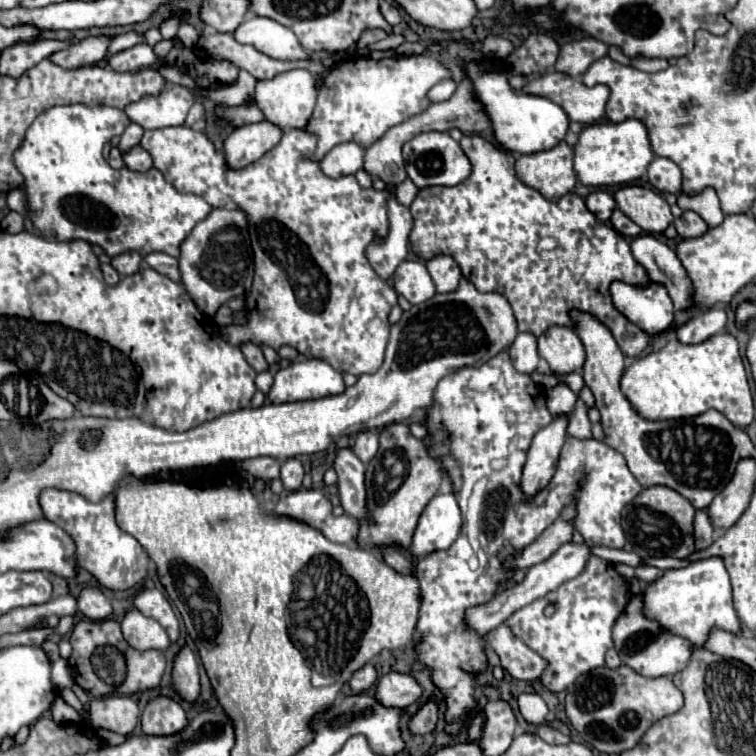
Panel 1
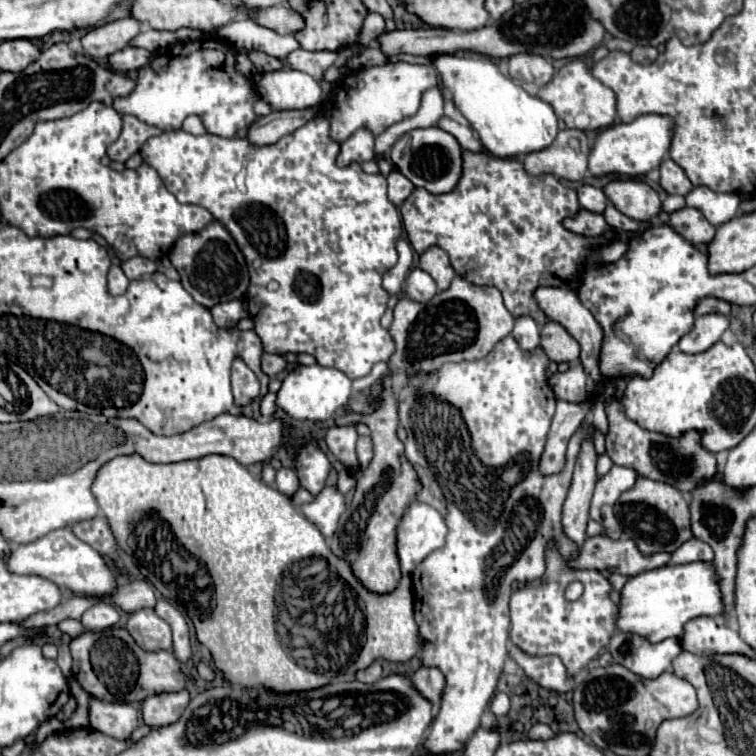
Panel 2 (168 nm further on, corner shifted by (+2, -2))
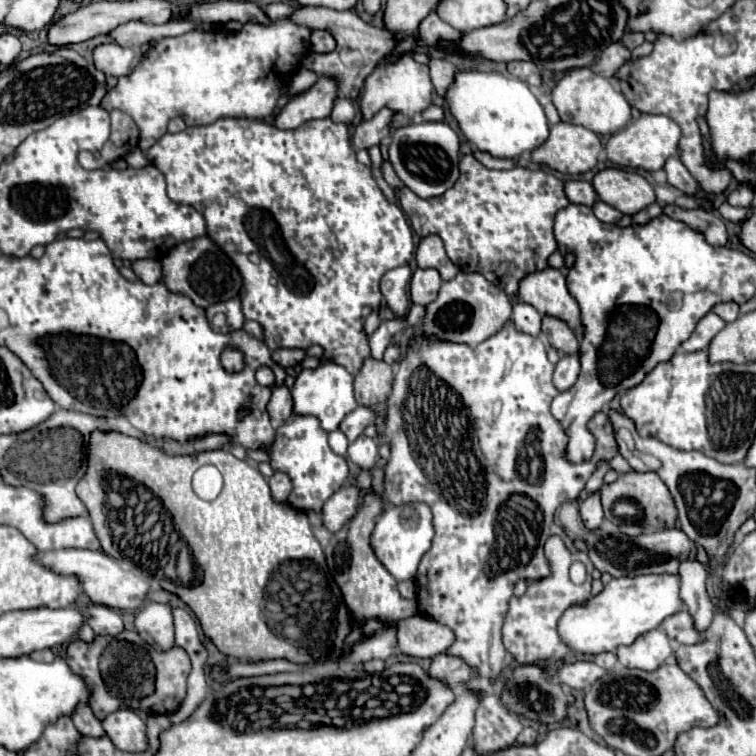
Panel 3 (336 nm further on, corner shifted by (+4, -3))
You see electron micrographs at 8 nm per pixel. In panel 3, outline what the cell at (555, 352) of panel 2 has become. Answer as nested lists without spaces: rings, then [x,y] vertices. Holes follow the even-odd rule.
[[[545,316],[543,334],[545,334],[549,346],[557,348],[561,354],[575,354],[579,350],[579,340],[577,340],[573,328],[569,328],[569,324],[559,318]]]

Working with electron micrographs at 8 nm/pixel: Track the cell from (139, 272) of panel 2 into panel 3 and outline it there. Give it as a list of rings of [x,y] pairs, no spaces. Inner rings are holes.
[[[135,260],[133,262],[133,272],[141,278],[145,284],[157,284],[161,280],[161,264],[159,260]]]

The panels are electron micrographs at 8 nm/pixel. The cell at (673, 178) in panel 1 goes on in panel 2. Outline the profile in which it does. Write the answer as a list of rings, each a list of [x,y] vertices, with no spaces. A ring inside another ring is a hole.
[[[663,159],[663,163],[659,165],[659,171],[661,171],[661,179],[659,179],[659,185],[667,191],[667,193],[675,193],[675,195],[687,195],[693,185],[691,181],[687,179],[685,171],[673,163],[671,159]]]

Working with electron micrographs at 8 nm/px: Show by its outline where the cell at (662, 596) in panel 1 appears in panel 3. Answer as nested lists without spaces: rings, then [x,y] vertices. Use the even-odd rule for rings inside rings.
[[[635,576],[613,578],[603,590],[583,604],[573,604],[559,618],[557,630],[563,644],[581,656],[597,656],[601,652],[615,652],[623,644],[631,644],[639,634],[657,628],[667,616],[679,612],[683,606],[679,598],[679,576]]]

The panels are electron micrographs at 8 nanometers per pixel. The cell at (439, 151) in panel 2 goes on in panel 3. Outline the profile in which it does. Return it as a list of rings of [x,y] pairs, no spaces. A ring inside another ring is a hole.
[[[421,122],[397,128],[389,146],[389,162],[401,182],[417,196],[441,196],[459,178],[459,138],[447,122]]]

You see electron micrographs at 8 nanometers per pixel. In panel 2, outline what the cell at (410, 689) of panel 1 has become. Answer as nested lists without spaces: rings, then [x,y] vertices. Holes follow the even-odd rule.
[[[421,667],[411,675],[411,683],[417,687],[417,691],[421,691],[421,695],[425,695],[425,699],[429,699],[429,703],[433,703],[433,709],[439,707],[441,691],[445,687],[445,679],[439,669]]]

